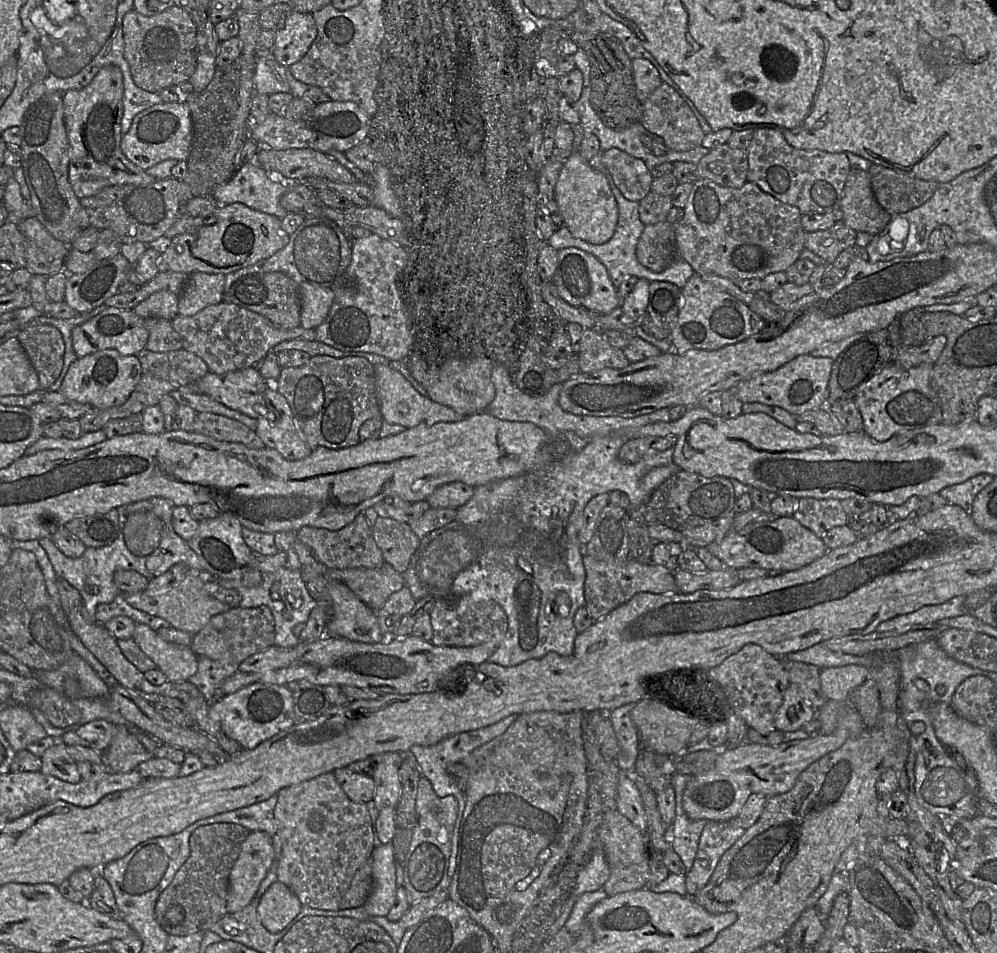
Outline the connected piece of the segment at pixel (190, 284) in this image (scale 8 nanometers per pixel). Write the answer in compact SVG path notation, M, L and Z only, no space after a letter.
M205 272L189 274L179 294L178 315L192 316L207 306L223 302L226 275Z

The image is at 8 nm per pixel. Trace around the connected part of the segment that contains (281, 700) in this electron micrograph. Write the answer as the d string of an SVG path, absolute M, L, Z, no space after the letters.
M255 682L212 702L210 717L219 722L224 734L238 742L243 750L252 750L295 724L292 692L286 685Z

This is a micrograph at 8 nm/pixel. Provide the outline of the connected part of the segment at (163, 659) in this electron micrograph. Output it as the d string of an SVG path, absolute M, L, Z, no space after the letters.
M136 623L132 639L168 681L188 682L198 669L198 656L188 646L166 641L146 624Z

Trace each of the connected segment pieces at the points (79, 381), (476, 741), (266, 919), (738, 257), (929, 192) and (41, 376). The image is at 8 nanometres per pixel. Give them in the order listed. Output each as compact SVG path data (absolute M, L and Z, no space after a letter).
M105 349L77 358L71 363L60 388L66 398L93 408L120 406L127 401L142 376L142 367L136 355L123 356L114 349Z
M512 714L490 726L472 730L469 732L462 732L455 735L448 736L438 743L431 746L413 745L409 751L415 756L417 767L421 776L426 777L432 784L433 790L440 798L446 796L454 796L458 803L457 818L453 828L451 855L449 859L448 875L449 878L453 876L456 869L457 852L458 852L458 839L460 824L465 809L465 792L463 792L456 784L454 779L447 773L446 768L452 763L460 763L469 753L481 747L482 745L492 741L494 738L502 735L508 727L517 719L518 715Z
M276 881L264 892L257 906L257 915L266 930L277 933L300 912L301 902L283 883Z
M697 179L693 185L684 209L684 216L681 221L675 226L676 241L677 241L677 256L687 261L696 274L715 274L731 280L734 283L739 283L742 280L750 278L763 279L769 274L786 271L800 257L801 252L805 249L805 233L806 231L801 224L802 213L792 205L783 203L768 193L762 191L755 183L746 182L741 188L723 187L708 179Z
M873 164L868 173L875 199L890 215L905 213L921 206L933 196L939 185L877 164Z
M24 325L18 339L37 372L38 390L49 391L64 365L65 344L61 332L51 325Z

